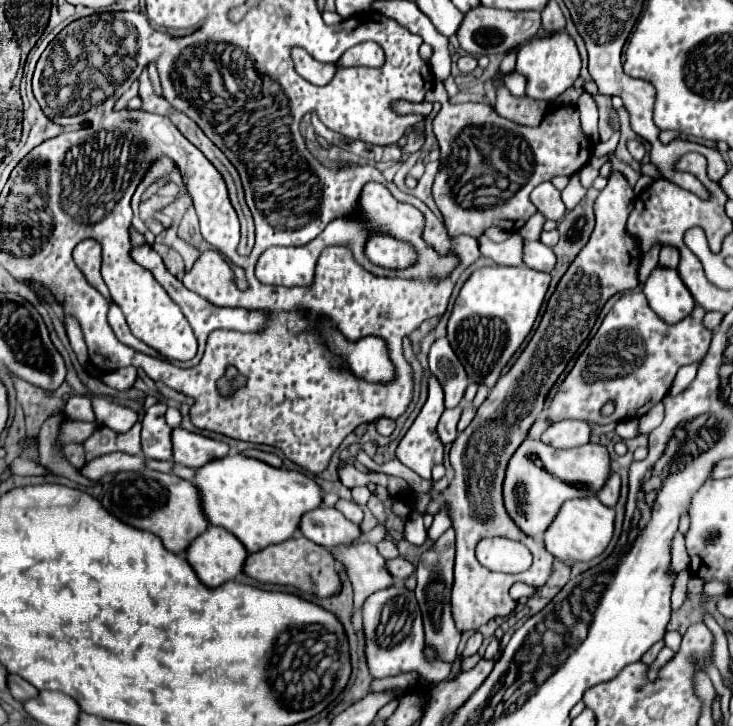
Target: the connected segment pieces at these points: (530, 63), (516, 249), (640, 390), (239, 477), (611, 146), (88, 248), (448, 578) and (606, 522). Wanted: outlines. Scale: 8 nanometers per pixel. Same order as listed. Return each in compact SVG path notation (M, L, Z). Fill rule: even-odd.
M565 30L543 38L533 38L531 42L523 44L517 52L517 72L527 78L525 92L535 100L547 100L547 102L557 100L559 94L571 88L571 84L577 80L579 70L581 70L581 58L577 46Z
M513 234L505 242L491 242L487 236L479 238L479 250L483 256L491 258L499 266L521 266L521 252L523 252L523 238L519 234Z
M643 292L621 296L543 414L551 420L577 418L597 424L641 418L669 392L681 366L701 362L707 354L713 332L703 326L703 314L705 310L695 306L691 316L669 326L655 316ZM607 402L613 402L615 410L613 414L603 416L601 408Z
M227 454L225 458L215 458L211 464L197 468L193 484L199 488L207 522L229 530L249 554L293 538L303 512L321 504L319 486L305 474L271 468L243 454Z
M617 131L613 134L609 142L599 142L599 144L595 144L595 146L593 146L593 154L607 154L607 152L613 152L613 150L617 148L620 135L620 131Z
M85 240L83 244L79 244L75 250L73 250L73 258L75 258L75 264L77 268L83 272L85 280L95 288L99 290L105 298L109 298L109 290L101 278L101 248L95 240Z
M449 528L419 560L419 566L415 570L417 574L417 588L415 596L423 614L425 624L425 642L435 652L437 660L443 662L455 662L457 658L457 646L461 640L461 632L455 626L455 620L451 616L451 586L453 586L453 558L455 558L455 532Z
M595 496L567 500L563 508L557 512L551 526L545 530L545 548L557 560L571 560L571 562L593 560L607 548L613 536L613 522L615 522L615 510L601 504Z

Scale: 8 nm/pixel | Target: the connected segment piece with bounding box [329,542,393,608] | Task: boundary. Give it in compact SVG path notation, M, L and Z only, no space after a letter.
M353 542L341 544L329 550L331 556L343 564L355 592L355 608L363 606L363 602L377 590L389 588L393 584L393 576L385 568L385 558L379 556L377 548L369 542Z

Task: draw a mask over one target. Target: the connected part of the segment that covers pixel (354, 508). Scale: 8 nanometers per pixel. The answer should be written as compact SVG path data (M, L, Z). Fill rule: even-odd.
M341 498L341 500L337 500L335 508L353 524L359 524L363 520L363 510L355 502L343 502L343 498Z

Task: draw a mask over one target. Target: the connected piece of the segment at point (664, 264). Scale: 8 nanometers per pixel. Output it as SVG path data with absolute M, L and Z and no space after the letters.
M661 248L659 266L661 266L661 268L675 268L675 264L679 264L677 258L679 258L679 256L677 256L675 248Z

